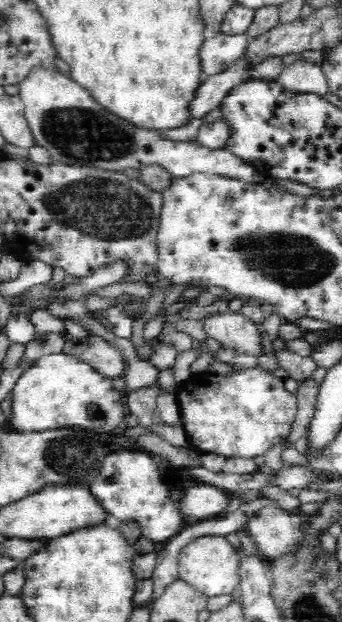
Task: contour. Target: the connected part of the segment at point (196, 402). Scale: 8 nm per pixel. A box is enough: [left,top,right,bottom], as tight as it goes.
[178,367,298,459]

